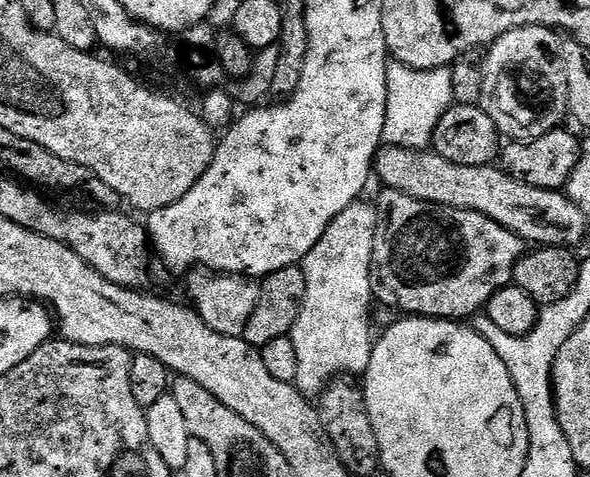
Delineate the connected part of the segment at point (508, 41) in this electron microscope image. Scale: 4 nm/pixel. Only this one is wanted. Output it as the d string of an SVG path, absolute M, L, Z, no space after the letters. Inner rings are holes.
M521 26L501 34L501 38L497 38L486 49L478 92L478 103L487 111L489 118L493 118L500 137L508 141L541 138L541 134L549 134L560 127L568 119L567 83L560 33L553 28Z

